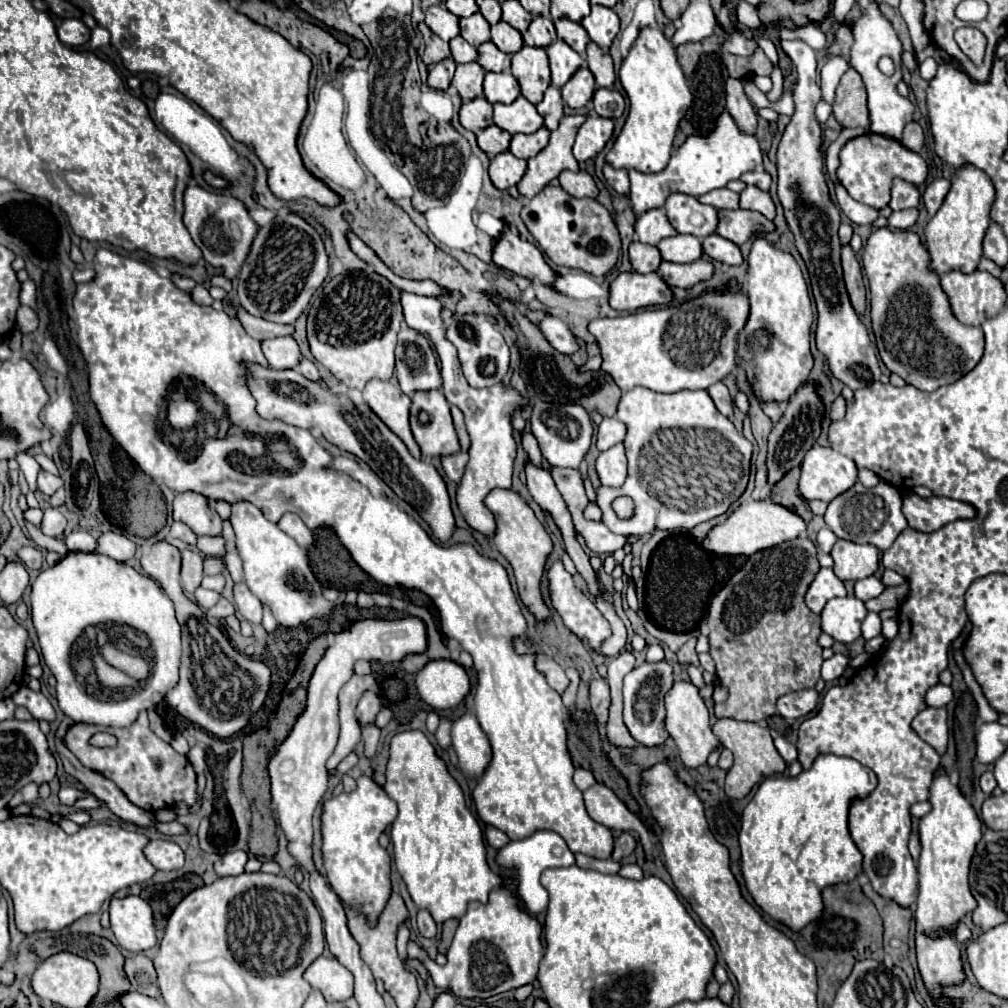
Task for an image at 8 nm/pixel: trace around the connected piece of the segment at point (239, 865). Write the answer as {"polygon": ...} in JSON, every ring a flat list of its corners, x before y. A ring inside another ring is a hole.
{"polygon":[[243,850,229,852,219,862,215,862,215,872,217,876,239,876,243,874,245,862,247,862,247,854]]}

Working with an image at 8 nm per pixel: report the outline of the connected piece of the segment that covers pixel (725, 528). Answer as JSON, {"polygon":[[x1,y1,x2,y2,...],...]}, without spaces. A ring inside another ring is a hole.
{"polygon":[[743,493,741,497,745,497,744,502,739,505,735,512,729,514,729,518,717,526,713,526,705,540,703,540,703,548,707,552,717,552,719,556,737,556,737,554,745,554,751,556,759,550,771,548,775,544,781,544,785,540,793,540,799,536,799,532,803,532,807,528,807,524,791,510,771,502,771,500,753,500,747,493]]}

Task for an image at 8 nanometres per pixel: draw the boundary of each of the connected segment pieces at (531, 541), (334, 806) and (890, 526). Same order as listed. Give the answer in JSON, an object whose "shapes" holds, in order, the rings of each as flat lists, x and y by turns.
{"shapes":[[[495,488,485,498,485,504,495,514,497,532,493,536,493,542,495,542,497,550,505,556,505,560,513,568,521,602,535,616,537,622,549,620,551,618,551,608,543,600,543,594,541,594,541,576,545,572,547,556,553,552,553,542,551,542,549,534,541,526,541,522,535,518,535,514,529,508,529,504,519,494,515,494,513,490,499,490,499,488]],[[367,776,357,778,357,790,341,792,323,804,323,864,337,896,357,906,373,924,391,894,391,858,379,846,379,836,395,820,397,804]],[[879,482,873,488,865,488,863,484,855,484,847,492,839,494,825,512,827,526,835,532,837,538,851,540,857,544,873,544,881,552,889,550,895,538,907,528,907,520,901,512,901,494,895,486,887,482]]]}

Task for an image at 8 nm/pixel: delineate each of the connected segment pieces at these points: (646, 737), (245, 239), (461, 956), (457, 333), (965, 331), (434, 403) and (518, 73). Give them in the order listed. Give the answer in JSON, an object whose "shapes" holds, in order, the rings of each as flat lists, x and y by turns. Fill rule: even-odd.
{"shapes":[[[661,660,657,664,641,664,639,668,631,670,625,676,625,686,623,686,623,698,625,698,625,708,623,708,623,720,629,730,629,734,643,746,655,748,663,746,665,740,669,738,665,730,665,706,663,706,663,696,673,684,673,674,671,666]],[[187,186,183,194,183,224,187,226,193,242,201,248,203,258,213,266,223,270,227,278,235,278,237,270,245,262,245,256,249,252,249,246,253,242,253,236,257,234,257,224,249,218,245,206,227,194,221,192,209,192,201,186]],[[497,888,489,894,487,904,469,902,447,952,445,966,427,958,415,942,407,944,407,954,423,960,423,964,427,962,425,967,439,990,451,990,461,998,487,998,535,980,543,958,541,924,521,908,517,896,509,888]],[[459,316,445,328,445,336,457,348,463,376,473,388,489,388,505,378,509,370,509,346,491,322,479,320,475,316]],[[877,228,871,232,863,250,863,268,869,280,871,292,871,320,877,338,877,348,885,366,899,374,907,384,919,390,937,390,939,386,953,384,967,372,971,372,983,356,983,330,961,324,947,302,939,286,937,274,929,270,929,254,921,246,919,236,907,230,895,232,891,228]],[[441,390,411,396,411,430,425,456,441,458,459,450,449,402]],[[523,46,519,52,513,54,511,72,521,86,521,94,531,104,539,104,545,90,551,84,549,60,547,60,545,48]]]}

